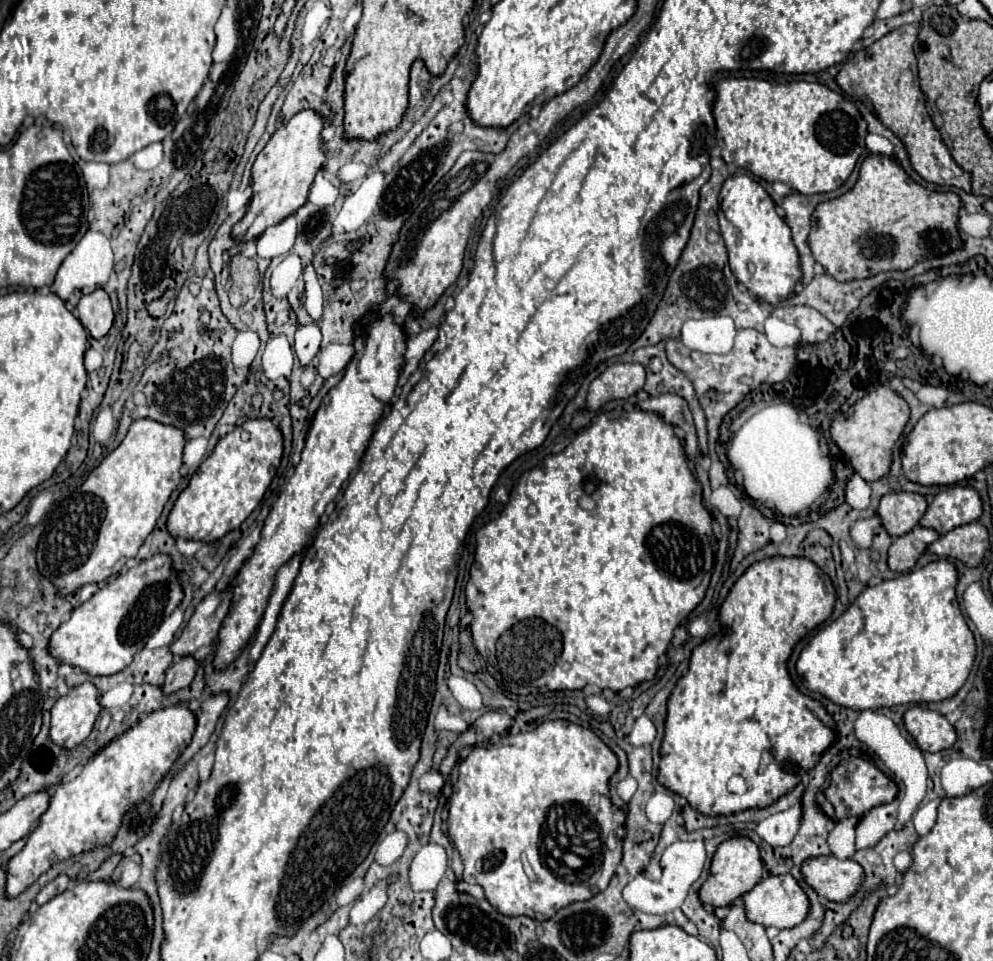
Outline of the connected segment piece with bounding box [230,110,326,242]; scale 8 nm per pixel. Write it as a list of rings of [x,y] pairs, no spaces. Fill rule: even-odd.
[[[302,110],[274,132],[252,166],[252,200],[244,218],[234,224],[230,232],[234,240],[240,242],[258,238],[266,228],[282,222],[286,216],[292,216],[308,200],[308,188],[314,182],[316,172],[322,168],[322,162],[326,160],[324,152],[320,150],[322,126],[324,118],[320,114]]]

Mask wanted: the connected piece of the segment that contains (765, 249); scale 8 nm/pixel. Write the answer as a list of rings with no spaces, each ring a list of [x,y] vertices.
[[[734,174],[724,180],[720,190],[718,220],[720,234],[726,242],[730,268],[748,290],[770,304],[778,304],[780,300],[794,294],[794,286],[802,278],[798,252],[792,244],[790,228],[776,214],[774,200],[756,180],[746,174]]]

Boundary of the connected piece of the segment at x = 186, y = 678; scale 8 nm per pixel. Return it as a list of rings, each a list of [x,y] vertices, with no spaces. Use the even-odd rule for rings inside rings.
[[[192,656],[176,658],[174,664],[166,672],[166,680],[162,684],[162,692],[164,694],[172,694],[172,692],[176,692],[180,688],[190,686],[190,682],[194,680],[196,668],[198,668],[198,662]]]

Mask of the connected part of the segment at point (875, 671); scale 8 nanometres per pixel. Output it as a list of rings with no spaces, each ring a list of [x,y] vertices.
[[[938,560],[866,588],[842,616],[818,630],[802,648],[796,660],[802,684],[858,712],[954,696],[976,656],[974,636],[956,600],[956,580],[954,564]]]

